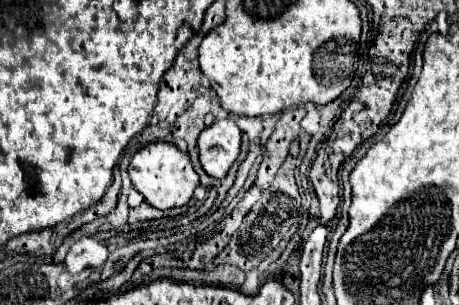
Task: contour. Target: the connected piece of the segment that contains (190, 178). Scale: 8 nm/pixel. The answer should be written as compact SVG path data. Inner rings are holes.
M158 141L150 143L144 149L140 149L128 165L128 175L132 179L132 185L136 191L144 195L144 201L156 209L172 209L182 207L190 201L194 189L198 187L198 175L190 163L188 153L180 151L176 145Z

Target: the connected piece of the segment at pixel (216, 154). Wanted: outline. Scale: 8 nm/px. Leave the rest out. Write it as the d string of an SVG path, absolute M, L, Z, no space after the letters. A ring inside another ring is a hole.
M230 117L216 121L212 127L200 133L198 137L200 165L210 177L214 179L226 177L228 169L240 155L240 137L242 133Z

